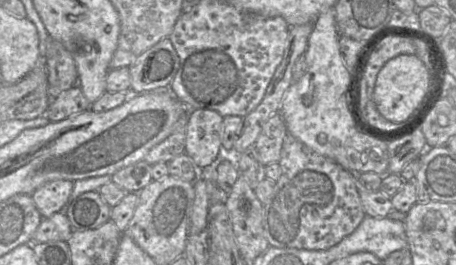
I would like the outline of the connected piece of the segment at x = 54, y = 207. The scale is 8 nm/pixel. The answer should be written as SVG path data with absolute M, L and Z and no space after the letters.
M69 180L51 181L31 194L36 208L43 218L48 218L65 209L70 202L73 182Z

